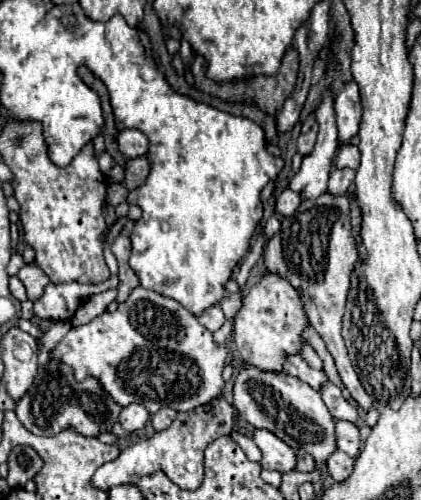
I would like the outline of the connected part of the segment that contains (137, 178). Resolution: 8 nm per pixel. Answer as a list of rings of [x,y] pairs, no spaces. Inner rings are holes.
[[[145,157],[127,159],[123,185],[125,185],[129,191],[133,191],[135,187],[139,187],[139,185],[145,181],[145,175],[149,175],[149,161],[147,161]]]

